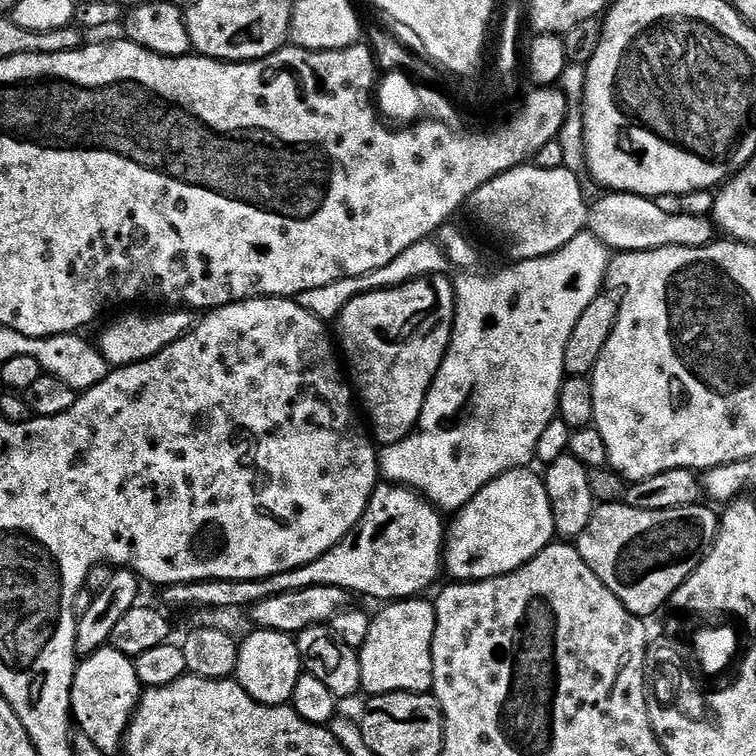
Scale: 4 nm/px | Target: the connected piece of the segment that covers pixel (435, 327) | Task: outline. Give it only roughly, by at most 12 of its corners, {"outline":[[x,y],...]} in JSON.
{"outline":[[440,275],[365,290],[338,344],[377,445],[420,420],[456,320]]}

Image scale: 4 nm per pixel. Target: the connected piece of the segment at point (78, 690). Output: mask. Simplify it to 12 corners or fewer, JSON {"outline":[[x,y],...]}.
{"outline":[[83,657],[72,719],[104,752],[121,747],[142,685],[133,657]]}

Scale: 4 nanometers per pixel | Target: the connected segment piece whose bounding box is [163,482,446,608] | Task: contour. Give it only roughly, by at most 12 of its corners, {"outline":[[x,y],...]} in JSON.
{"outline":[[373,490],[326,555],[265,580],[163,589],[172,604],[251,606],[314,586],[380,602],[442,576],[446,520],[419,492]]}

